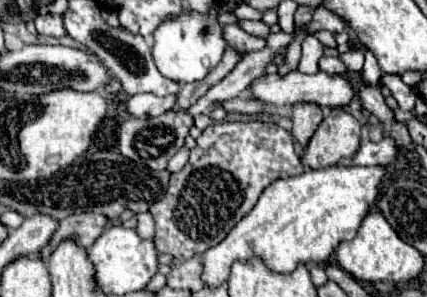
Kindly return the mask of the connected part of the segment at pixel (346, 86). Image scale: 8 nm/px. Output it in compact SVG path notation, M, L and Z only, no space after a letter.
M290 71L286 77L280 77L278 73L264 75L264 77L256 79L250 89L252 89L252 95L256 99L260 99L262 103L268 103L268 105L276 105L276 107L294 105L298 101L318 103L320 107L346 107L356 97L354 83L348 75L330 75L326 71L318 71L314 75L304 75L300 71Z

